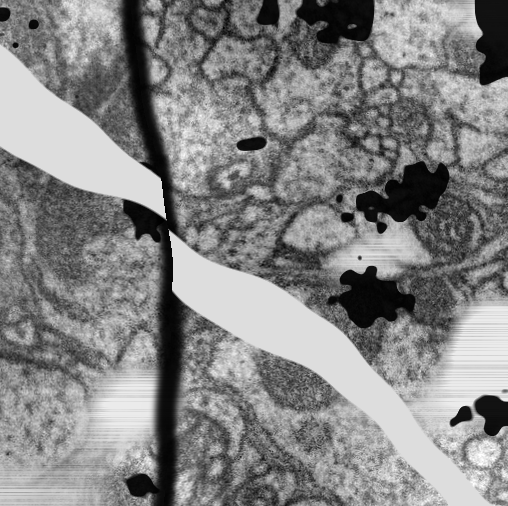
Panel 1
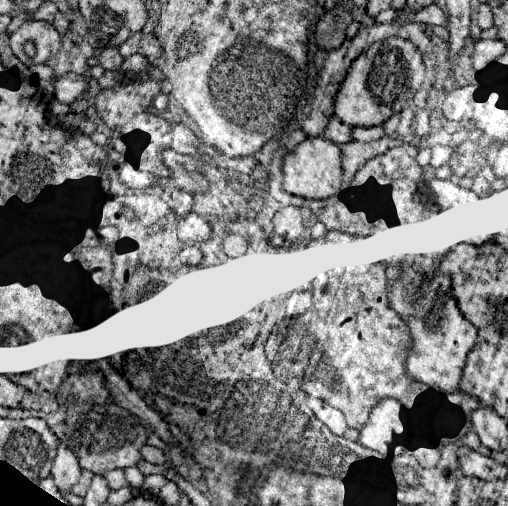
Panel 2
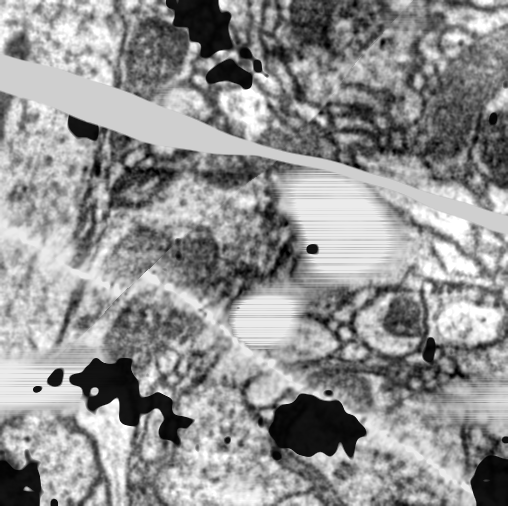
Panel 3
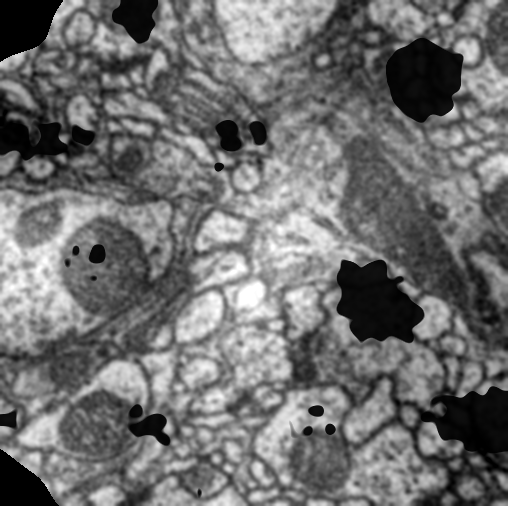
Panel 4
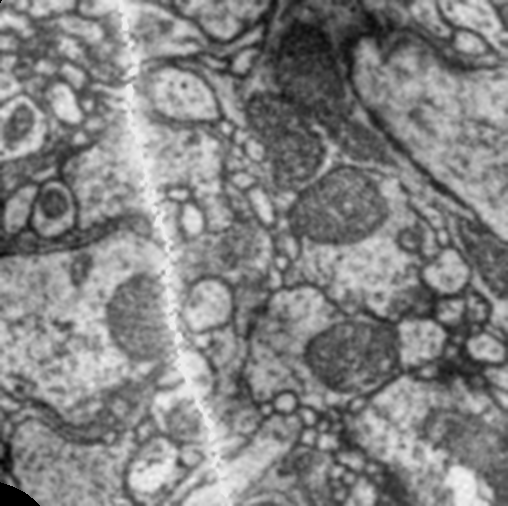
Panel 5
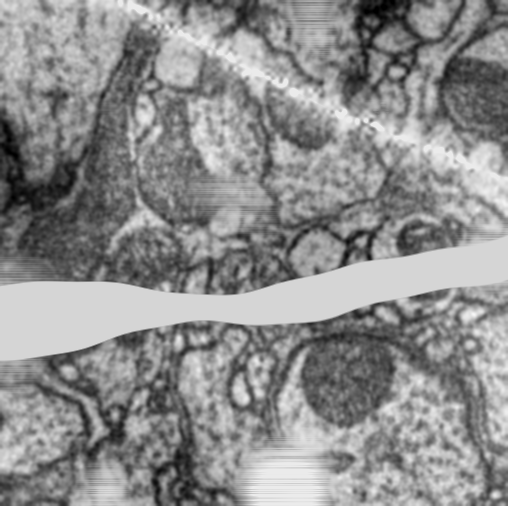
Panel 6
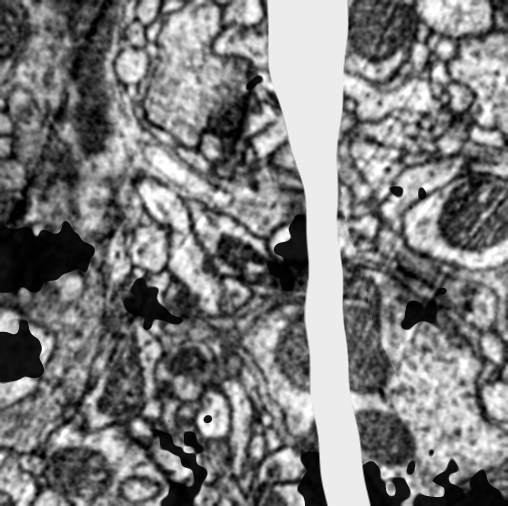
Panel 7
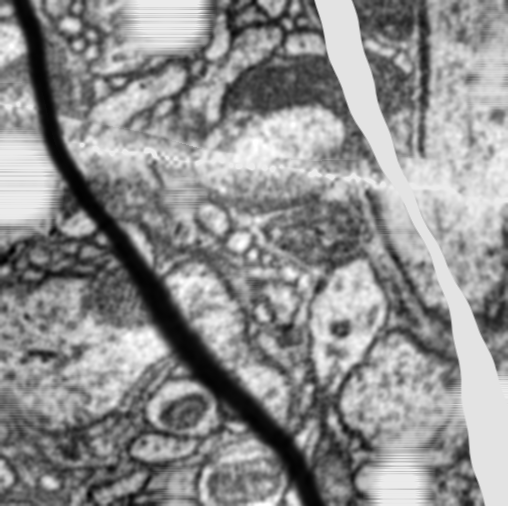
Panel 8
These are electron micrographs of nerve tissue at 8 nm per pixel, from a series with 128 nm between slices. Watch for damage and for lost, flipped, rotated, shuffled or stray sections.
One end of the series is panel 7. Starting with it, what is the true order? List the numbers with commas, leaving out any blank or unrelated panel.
7, 4, 1, 2, 6, 5, 3, 8

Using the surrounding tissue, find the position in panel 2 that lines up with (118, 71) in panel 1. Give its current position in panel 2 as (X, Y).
(330, 495)

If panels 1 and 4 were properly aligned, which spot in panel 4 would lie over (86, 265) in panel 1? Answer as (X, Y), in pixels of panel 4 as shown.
(322, 148)

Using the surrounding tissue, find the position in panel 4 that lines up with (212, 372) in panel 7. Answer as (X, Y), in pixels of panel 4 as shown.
(120, 157)

